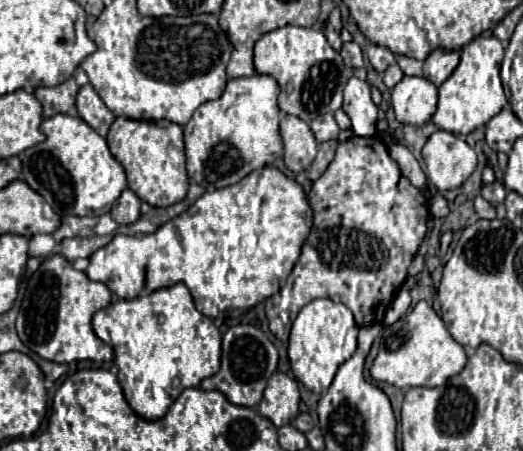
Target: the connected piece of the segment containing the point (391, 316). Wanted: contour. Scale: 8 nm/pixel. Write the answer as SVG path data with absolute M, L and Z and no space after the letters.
M401 288L401 290L395 294L393 302L387 306L387 312L385 312L383 324L387 324L387 326L395 324L395 322L397 322L407 310L409 310L409 306L411 306L411 294L409 294L409 290Z

